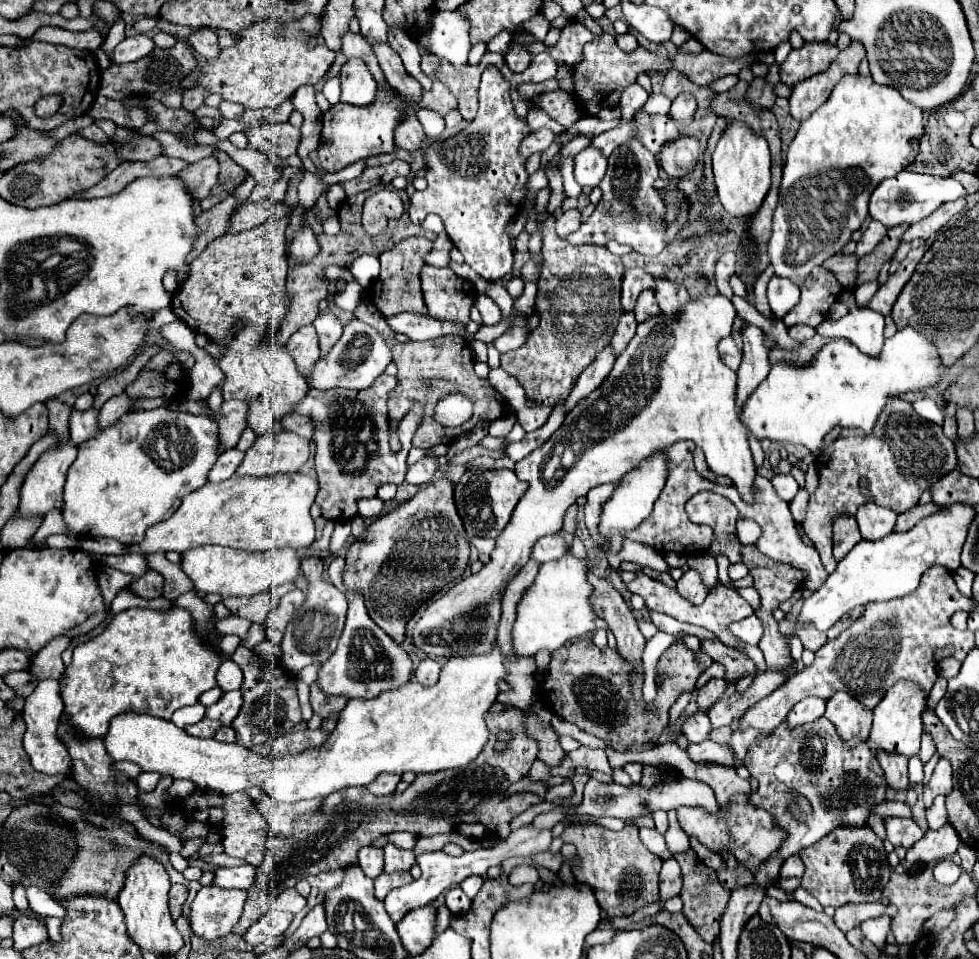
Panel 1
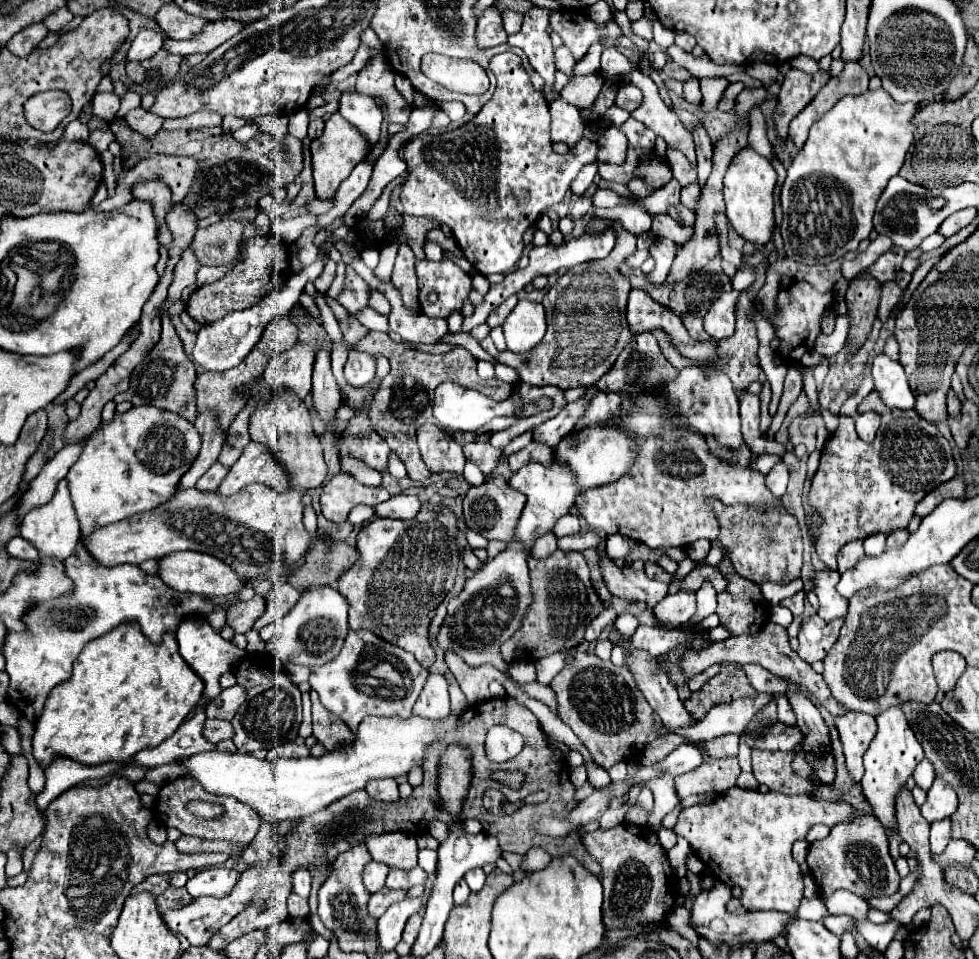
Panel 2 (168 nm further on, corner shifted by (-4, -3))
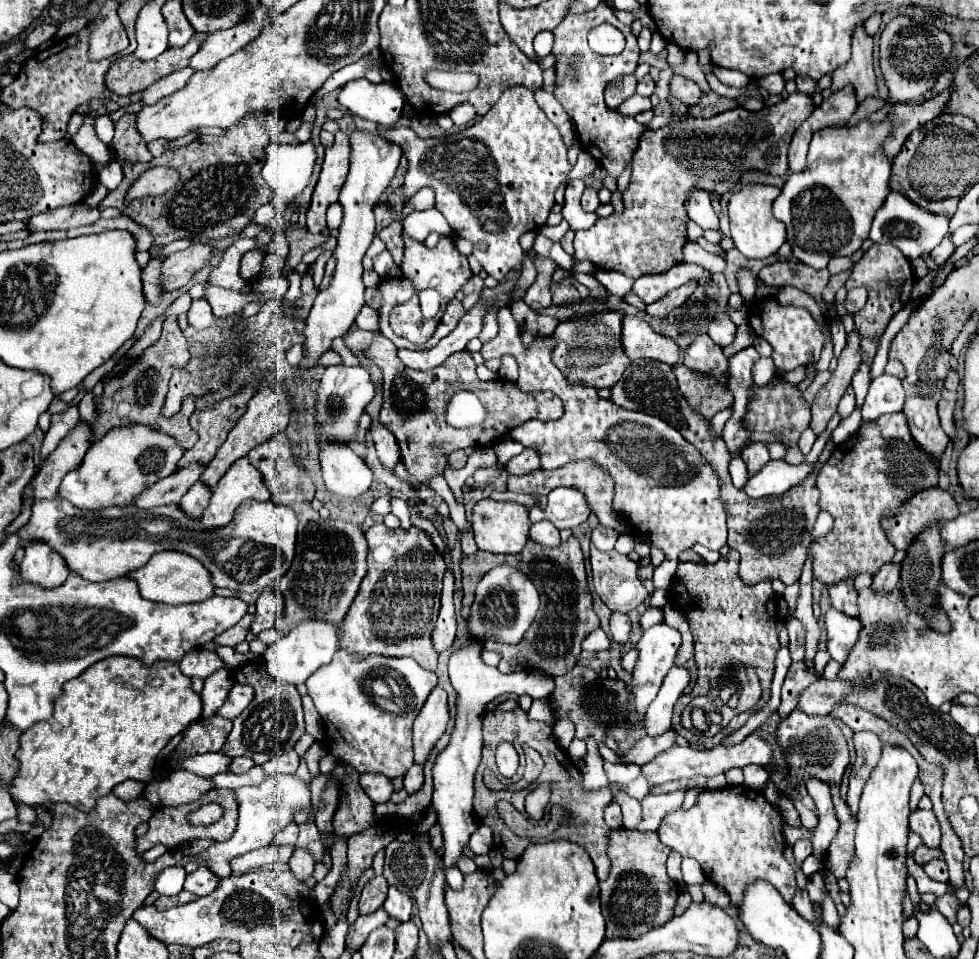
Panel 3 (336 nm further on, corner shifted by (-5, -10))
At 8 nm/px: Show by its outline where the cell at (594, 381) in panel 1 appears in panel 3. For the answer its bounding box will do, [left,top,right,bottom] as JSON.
[505,448,539,476]

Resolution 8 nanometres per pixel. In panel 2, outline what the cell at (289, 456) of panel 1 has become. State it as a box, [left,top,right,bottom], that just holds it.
[218,441,292,495]

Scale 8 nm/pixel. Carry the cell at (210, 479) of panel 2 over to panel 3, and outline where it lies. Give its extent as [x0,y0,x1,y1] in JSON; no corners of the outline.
[179,482,211,518]

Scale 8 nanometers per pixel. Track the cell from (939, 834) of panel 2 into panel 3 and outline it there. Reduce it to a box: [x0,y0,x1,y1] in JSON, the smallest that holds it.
[923,858,947,882]

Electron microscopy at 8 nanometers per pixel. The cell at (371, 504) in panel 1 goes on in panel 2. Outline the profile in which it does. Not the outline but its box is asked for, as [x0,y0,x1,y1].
[376,495,420,519]

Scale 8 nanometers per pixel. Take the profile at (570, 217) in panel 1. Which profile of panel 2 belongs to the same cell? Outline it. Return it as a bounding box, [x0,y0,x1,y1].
[570,195,592,221]

